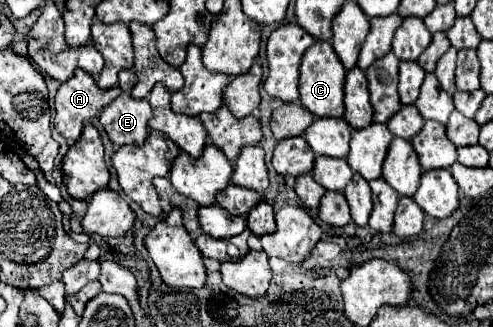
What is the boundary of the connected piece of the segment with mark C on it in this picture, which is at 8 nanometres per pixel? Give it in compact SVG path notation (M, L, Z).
M316 41L300 63L300 103L314 117L342 117L344 115L344 77L346 69L340 65L330 41Z

